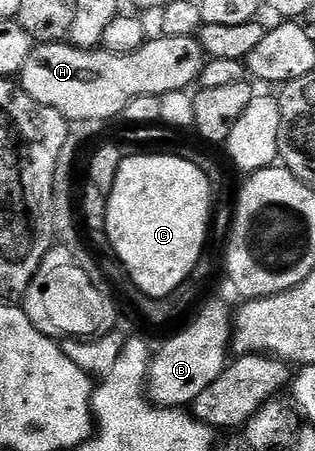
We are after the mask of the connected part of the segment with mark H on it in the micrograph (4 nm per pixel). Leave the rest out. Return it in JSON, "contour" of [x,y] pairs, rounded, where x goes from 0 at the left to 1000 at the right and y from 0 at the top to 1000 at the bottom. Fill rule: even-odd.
{"contour":[[[511,78],[495,86],[467,89],[432,113],[368,122],[343,118],[333,109],[248,109],[219,95],[175,95],[165,100],[121,100],[98,106],[89,131],[70,149],[63,177],[70,197],[111,224],[111,235],[149,233],[200,251],[213,268],[349,268],[384,262],[394,237],[419,228],[435,215],[517,215],[562,197],[600,200],[613,191],[654,146],[657,124],[629,100],[616,82],[575,82],[546,86]]]}

